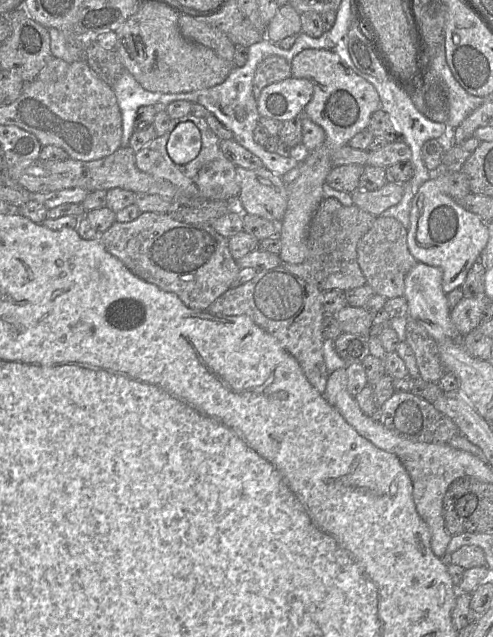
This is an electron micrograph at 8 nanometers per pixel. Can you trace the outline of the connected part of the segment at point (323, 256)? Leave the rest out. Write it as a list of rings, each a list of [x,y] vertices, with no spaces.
[[[323,198],[308,227],[305,260],[299,264],[282,265],[322,291],[348,291],[365,285],[367,281],[358,264],[357,244],[371,228],[375,217],[354,204],[344,206],[335,198]]]

